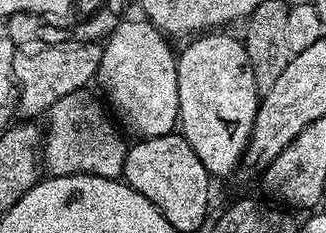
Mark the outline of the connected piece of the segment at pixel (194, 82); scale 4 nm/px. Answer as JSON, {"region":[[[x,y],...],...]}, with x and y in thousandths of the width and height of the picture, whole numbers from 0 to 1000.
{"region":[[[656,129],[586,167],[574,185],[586,189],[540,240],[552,579],[571,597],[577,627],[589,627],[589,644],[601,644],[601,678],[626,695],[635,738],[656,764],[693,755],[702,738],[709,751],[727,725],[773,575],[798,425],[785,335],[773,335],[773,283],[761,266],[752,185],[733,159],[727,172],[718,155],[678,155],[675,142],[678,133]]]}

